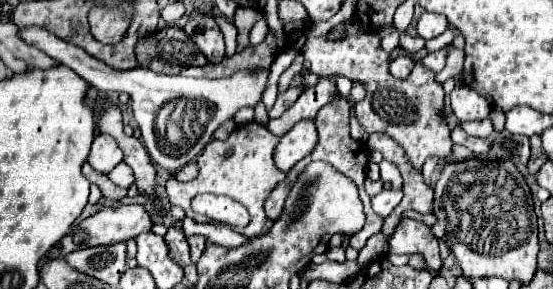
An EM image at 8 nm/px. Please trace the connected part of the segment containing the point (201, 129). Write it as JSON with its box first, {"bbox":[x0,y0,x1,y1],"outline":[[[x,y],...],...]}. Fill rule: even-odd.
{"bbox":[19,27,269,173],"outline":[[[27,27],[19,31],[19,37],[45,51],[49,57],[59,61],[61,65],[73,69],[81,79],[89,81],[99,91],[127,91],[131,95],[131,109],[143,133],[145,149],[151,159],[175,173],[183,165],[191,163],[201,153],[205,145],[211,141],[211,135],[229,119],[235,117],[239,109],[255,107],[261,103],[265,93],[265,85],[269,79],[269,69],[241,69],[231,77],[221,79],[195,79],[183,75],[159,75],[145,67],[135,67],[129,71],[115,71],[103,61],[93,61],[89,53],[81,47],[57,39],[53,33],[41,27]]]}

